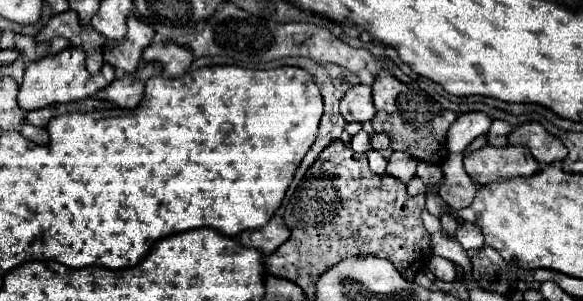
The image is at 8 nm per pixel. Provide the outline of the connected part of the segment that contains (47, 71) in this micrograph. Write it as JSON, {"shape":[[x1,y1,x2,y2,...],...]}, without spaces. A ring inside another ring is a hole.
{"shape":[[71,47,57,55,47,55,27,65,25,79,19,87,19,107,23,107,23,111,35,111,53,103,69,103,85,99,97,93,99,89,107,87,113,79,115,79,115,69,109,63,103,65,99,75,89,75,89,71,85,69,85,51,81,47]]}

